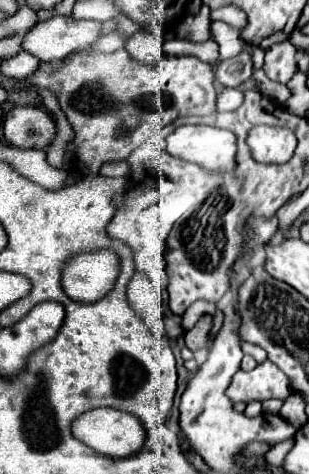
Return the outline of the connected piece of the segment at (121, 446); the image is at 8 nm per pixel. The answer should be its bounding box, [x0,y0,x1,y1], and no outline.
[72,408,144,458]

